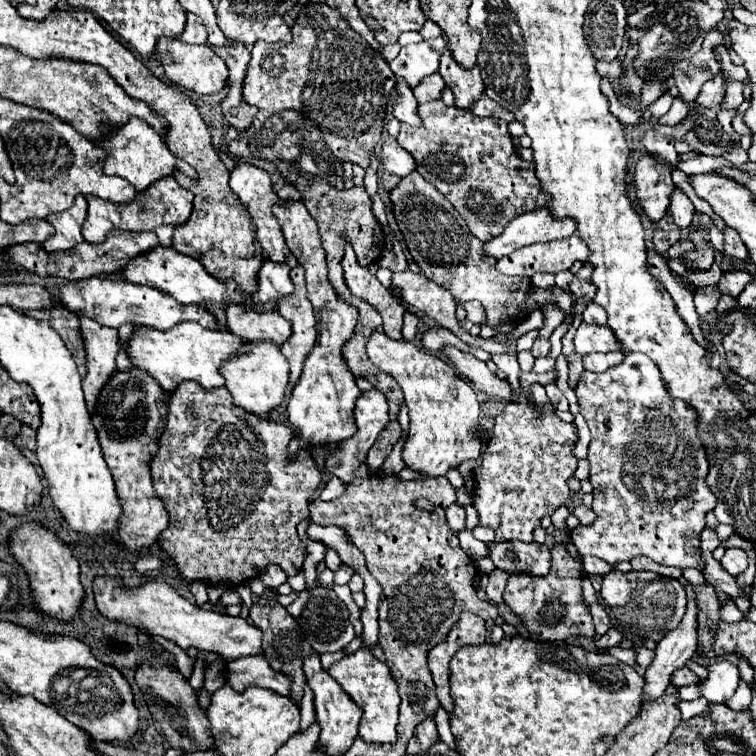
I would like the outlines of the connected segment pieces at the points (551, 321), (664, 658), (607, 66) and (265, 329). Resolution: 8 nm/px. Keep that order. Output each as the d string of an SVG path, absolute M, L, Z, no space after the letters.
M544 305L546 307L546 311L542 311L544 313L544 325L540 327L540 339L548 339L550 335L552 335L552 331L562 323L562 319L564 319L564 313L562 313L562 309L558 307L558 305Z
M686 585L686 593L688 593L688 609L686 615L680 623L680 627L676 627L674 631L666 633L666 637L662 641L658 641L654 653L656 659L652 661L652 665L646 669L644 679L644 701L646 699L656 699L660 697L666 687L670 685L670 675L674 669L684 667L692 655L696 653L696 603L694 603L694 589Z
M616 58L611 63L605 61L597 61L596 70L602 78L607 78L610 82L619 79L622 76L621 62Z
M244 305L226 307L226 325L230 333L238 333L250 341L272 341L276 345L282 345L292 333L290 321L286 321L278 311L258 313Z

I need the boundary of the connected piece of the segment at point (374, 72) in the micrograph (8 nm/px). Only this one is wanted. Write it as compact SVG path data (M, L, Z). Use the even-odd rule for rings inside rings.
M306 3L292 27L290 43L254 43L244 79L244 99L260 111L256 113L252 127L232 139L228 149L242 159L260 155L274 161L280 175L298 187L308 213L318 221L322 247L326 249L328 259L330 283L336 293L344 301L356 305L360 313L354 337L344 345L342 355L356 377L374 377L374 387L384 393L388 403L402 405L404 399L398 383L390 375L378 371L364 351L370 333L374 329L382 329L382 317L374 313L372 305L354 297L346 289L340 271L344 237L348 237L354 245L360 265L378 261L386 239L378 219L372 213L372 201L364 186L354 186L346 193L330 185L330 177L340 161L370 157L370 149L380 141L386 107L394 85L396 77L390 71L388 61L348 25L338 9L326 3Z

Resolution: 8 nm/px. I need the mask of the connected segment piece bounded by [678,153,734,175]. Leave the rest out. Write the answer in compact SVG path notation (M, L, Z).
M700 153L692 159L681 161L678 169L687 175L697 175L715 171L723 166L734 167L734 165L723 156L707 156Z

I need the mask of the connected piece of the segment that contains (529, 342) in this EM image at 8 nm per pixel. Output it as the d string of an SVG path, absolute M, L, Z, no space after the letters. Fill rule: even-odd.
M538 329L531 330L527 332L526 334L522 335L517 341L516 341L516 350L517 352L522 351L522 345L524 348L531 349L534 341L538 337Z

